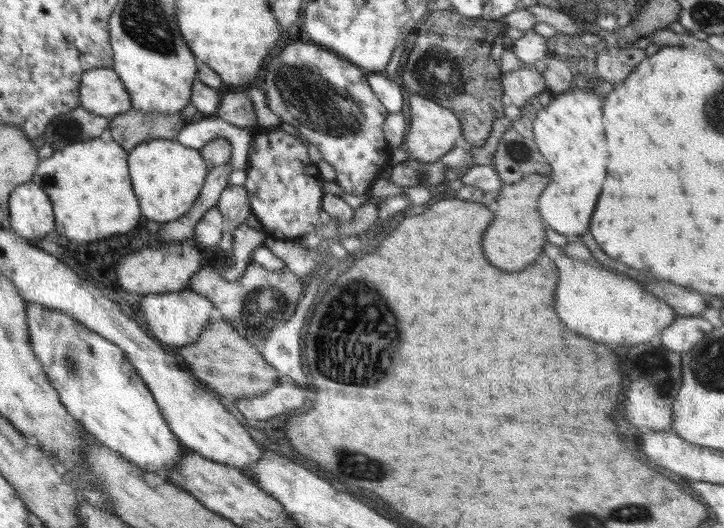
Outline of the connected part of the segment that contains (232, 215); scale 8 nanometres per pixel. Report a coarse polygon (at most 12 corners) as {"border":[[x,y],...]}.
{"border":[[228,186],[217,207],[226,228],[238,228],[250,216],[245,186]]}

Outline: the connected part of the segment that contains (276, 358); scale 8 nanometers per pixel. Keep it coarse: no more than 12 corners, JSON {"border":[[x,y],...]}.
{"border":[[304,294],[296,314],[272,329],[262,356],[278,372],[306,384],[302,370]]}

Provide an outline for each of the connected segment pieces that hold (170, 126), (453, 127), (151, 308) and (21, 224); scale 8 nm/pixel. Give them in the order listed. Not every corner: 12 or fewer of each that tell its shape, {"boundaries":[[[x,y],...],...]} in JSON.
{"boundaries":[[[130,109],[106,136],[129,153],[150,139],[174,139],[192,120],[181,112]],[[410,96],[403,149],[438,162],[462,139],[453,111]],[[190,290],[146,294],[140,322],[164,346],[196,342],[214,305]],[[34,181],[13,191],[7,226],[27,240],[55,230],[52,201]]]}

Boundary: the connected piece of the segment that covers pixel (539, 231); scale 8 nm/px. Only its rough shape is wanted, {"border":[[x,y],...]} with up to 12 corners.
{"border":[[549,175],[504,184],[484,234],[490,264],[530,266],[549,241],[538,198]]}

